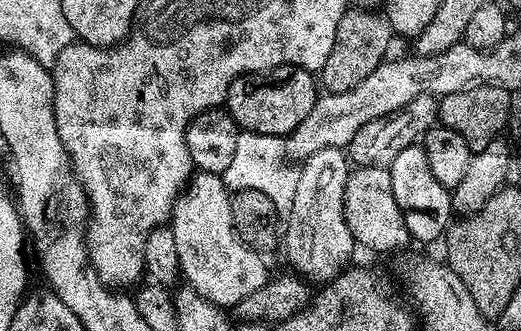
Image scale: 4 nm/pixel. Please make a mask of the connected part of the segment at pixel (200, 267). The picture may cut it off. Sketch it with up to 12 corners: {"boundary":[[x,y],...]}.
{"boundary":[[196,172],[169,222],[182,280],[218,307],[269,280],[235,234],[220,174]]}

